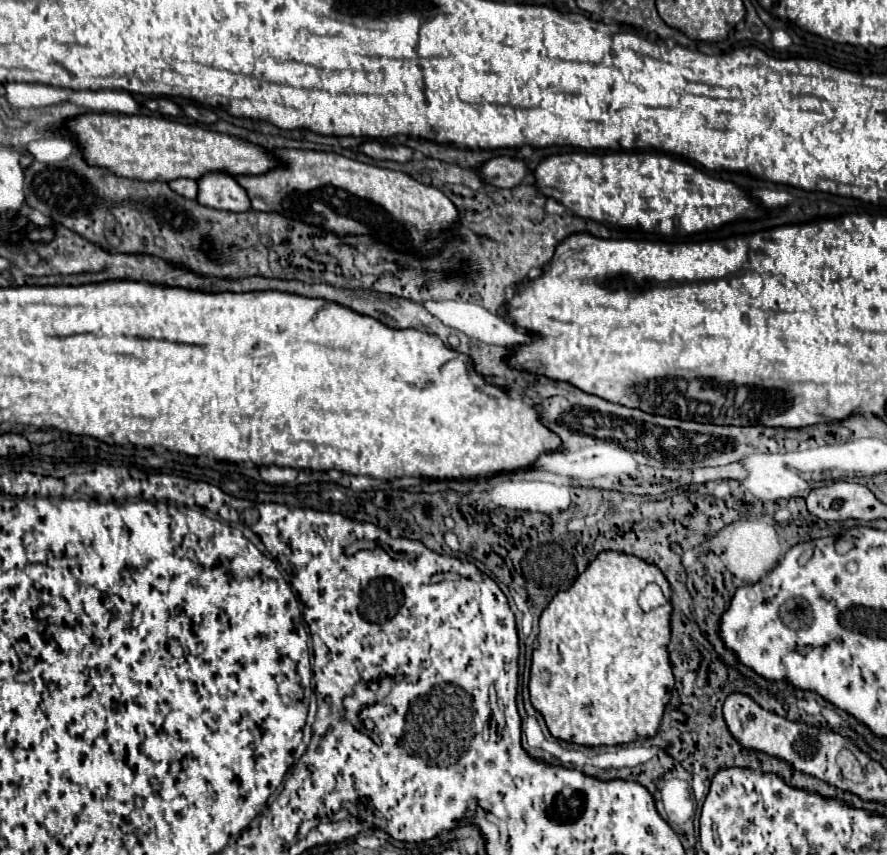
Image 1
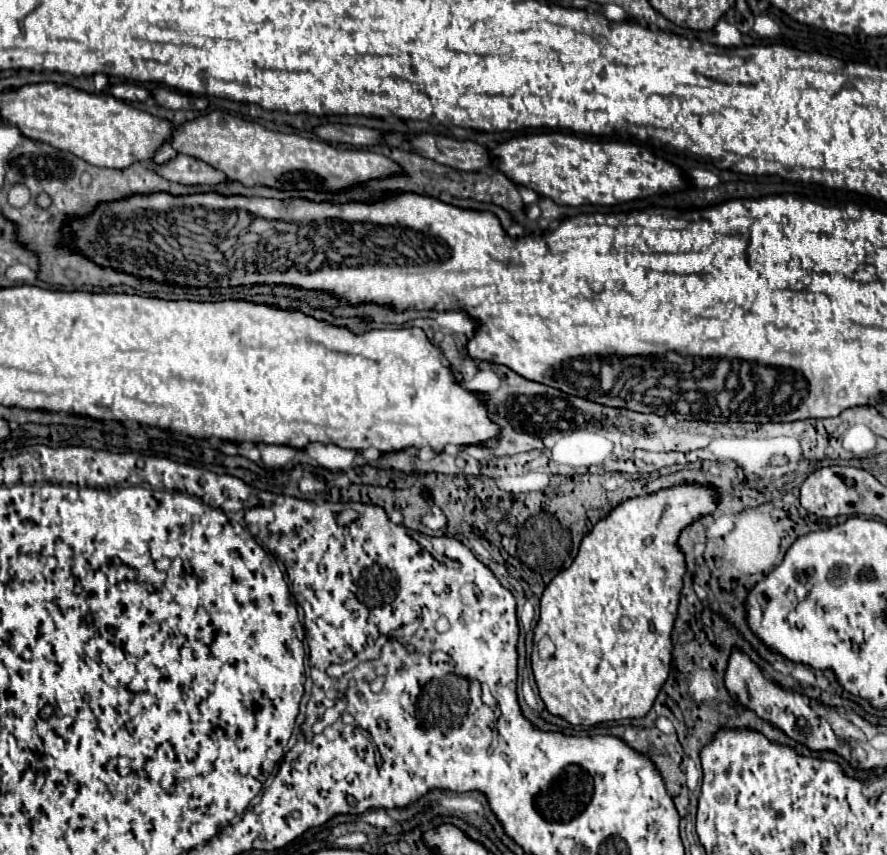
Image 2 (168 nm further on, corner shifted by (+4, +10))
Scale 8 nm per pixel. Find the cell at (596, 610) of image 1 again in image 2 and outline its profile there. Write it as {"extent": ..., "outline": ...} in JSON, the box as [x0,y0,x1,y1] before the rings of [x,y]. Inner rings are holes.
{"extent":[531,482,717,726],"outline":[[[685,482],[685,484],[679,484],[679,486],[669,486],[669,488],[661,488],[653,494],[647,494],[647,496],[635,496],[635,498],[629,498],[621,504],[617,504],[603,520],[599,520],[591,532],[587,532],[583,536],[583,542],[579,546],[579,554],[577,558],[573,560],[573,564],[565,570],[561,570],[551,582],[549,586],[545,588],[543,596],[541,596],[541,616],[539,616],[539,622],[535,626],[535,640],[543,638],[543,636],[549,636],[551,642],[555,644],[555,652],[551,658],[543,660],[537,656],[537,652],[533,652],[531,656],[531,666],[533,666],[533,674],[535,674],[535,682],[537,682],[537,688],[539,688],[539,694],[547,706],[547,710],[555,716],[561,716],[565,720],[569,720],[571,724],[583,724],[583,726],[593,726],[593,724],[599,724],[599,722],[607,722],[607,720],[621,720],[621,718],[641,718],[645,716],[663,682],[667,680],[669,676],[669,668],[671,668],[671,650],[673,650],[673,644],[671,644],[671,636],[669,632],[673,630],[673,624],[675,624],[675,616],[677,616],[677,606],[679,606],[679,596],[681,596],[681,588],[683,588],[683,574],[687,570],[685,566],[685,554],[681,552],[677,540],[679,540],[679,534],[681,530],[685,530],[687,526],[691,526],[695,520],[707,516],[707,514],[713,514],[713,510],[717,508],[717,490],[713,484],[695,484],[695,482]]]}

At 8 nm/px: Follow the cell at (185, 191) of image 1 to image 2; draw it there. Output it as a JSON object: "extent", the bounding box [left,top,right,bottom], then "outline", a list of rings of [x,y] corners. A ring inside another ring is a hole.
{"extent":[153,144,177,164],"outline":[[[161,144],[161,148],[157,150],[157,156],[153,156],[153,160],[155,160],[157,164],[163,164],[163,162],[175,158],[175,156],[177,156],[177,152],[173,150],[171,144]]]}

